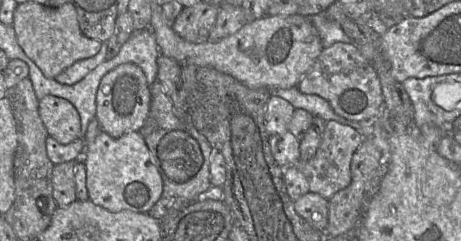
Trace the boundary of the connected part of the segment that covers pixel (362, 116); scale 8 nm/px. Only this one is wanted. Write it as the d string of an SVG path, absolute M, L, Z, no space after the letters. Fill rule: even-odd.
M336 42L323 48L312 68L296 87L304 94L325 99L336 114L358 123L370 122L384 111L377 72L353 43Z

